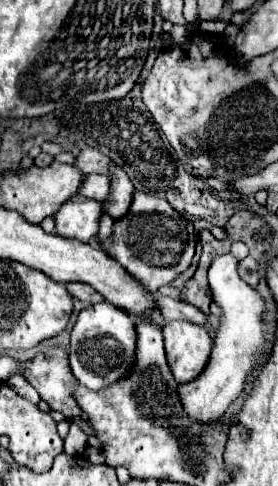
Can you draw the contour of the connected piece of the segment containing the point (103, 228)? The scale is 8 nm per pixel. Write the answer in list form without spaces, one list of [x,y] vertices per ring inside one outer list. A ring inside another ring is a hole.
[[[104,214],[104,216],[100,218],[100,232],[98,232],[98,236],[96,236],[98,244],[100,244],[100,242],[106,242],[106,240],[110,238],[110,234],[112,234],[112,224],[114,224],[114,220],[112,220],[108,214]]]

